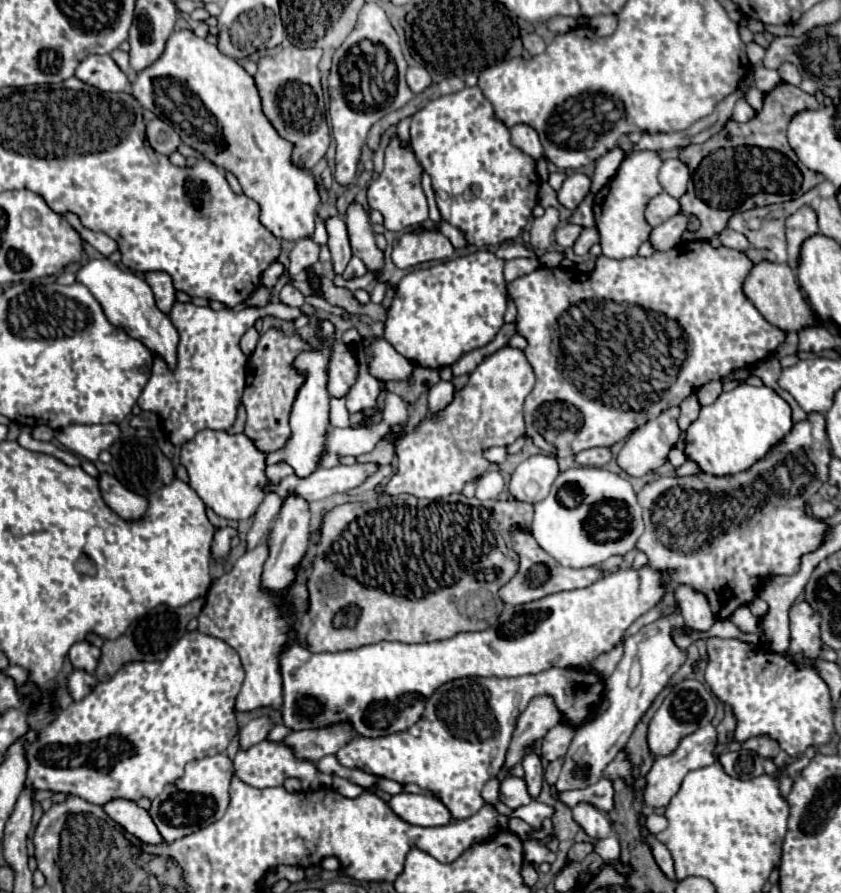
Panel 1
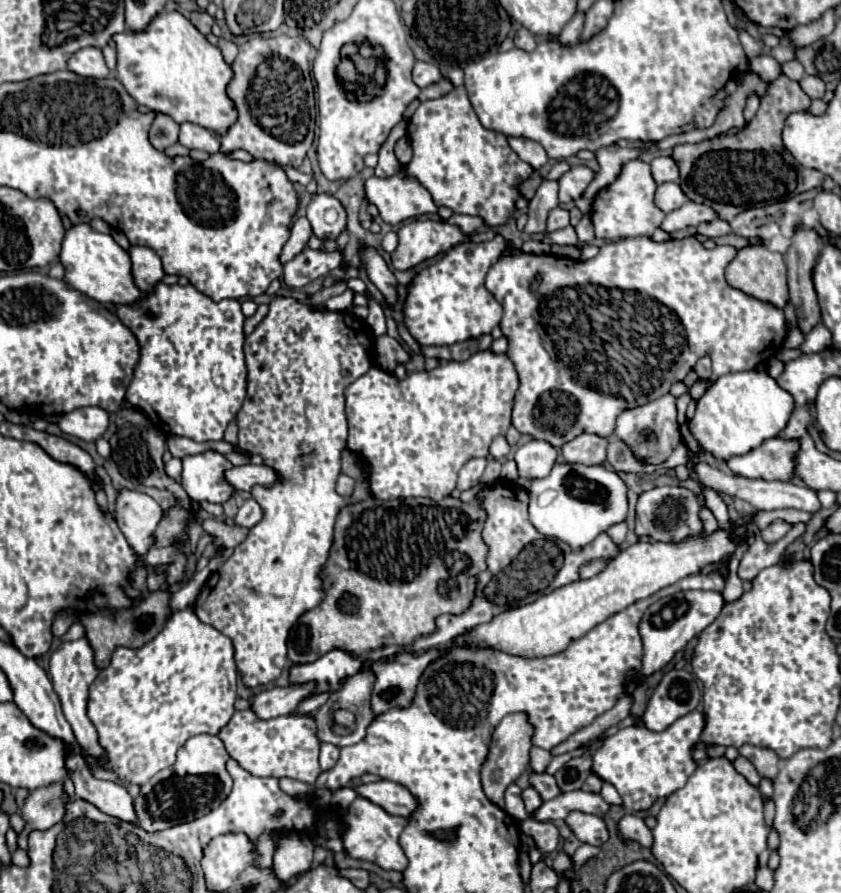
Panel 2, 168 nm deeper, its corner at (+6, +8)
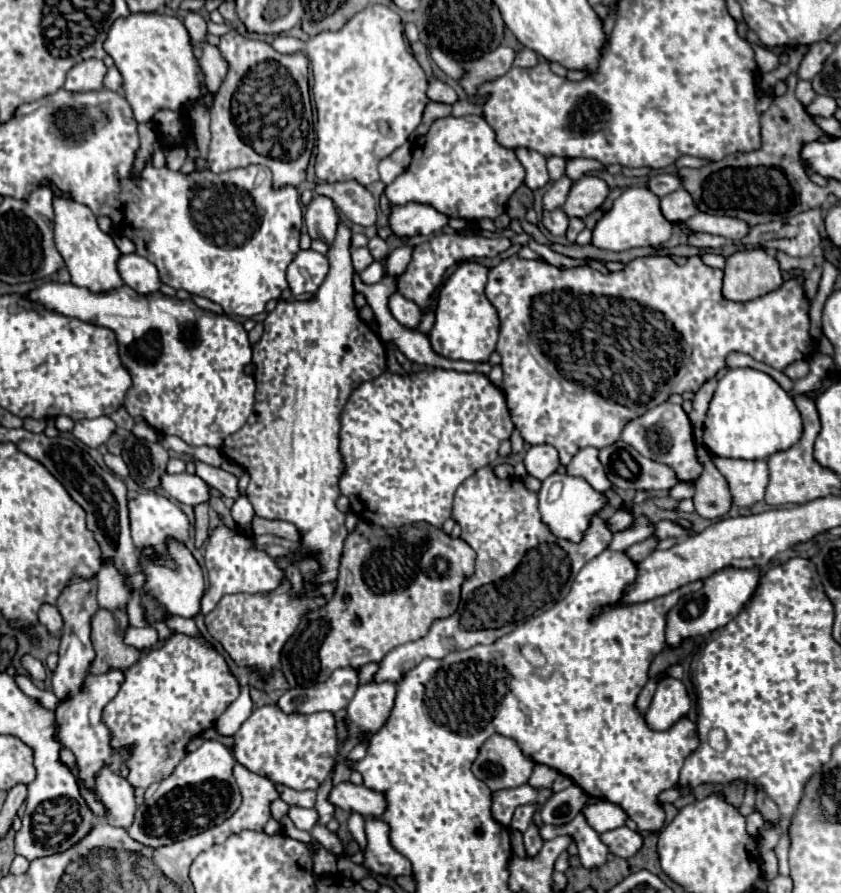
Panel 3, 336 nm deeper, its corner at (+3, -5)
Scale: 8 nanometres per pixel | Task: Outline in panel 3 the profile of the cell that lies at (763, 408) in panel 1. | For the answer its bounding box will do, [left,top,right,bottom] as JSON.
[704,367,802,459]

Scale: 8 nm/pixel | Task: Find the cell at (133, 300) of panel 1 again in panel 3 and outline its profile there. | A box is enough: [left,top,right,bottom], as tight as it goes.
[52,195,122,291]

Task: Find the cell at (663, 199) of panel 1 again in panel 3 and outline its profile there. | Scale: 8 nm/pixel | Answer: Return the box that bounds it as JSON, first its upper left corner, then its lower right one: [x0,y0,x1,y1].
[660,189,698,223]

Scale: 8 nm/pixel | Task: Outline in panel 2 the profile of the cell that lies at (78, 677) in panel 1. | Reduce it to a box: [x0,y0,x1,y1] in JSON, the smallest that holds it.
[49,638,103,756]

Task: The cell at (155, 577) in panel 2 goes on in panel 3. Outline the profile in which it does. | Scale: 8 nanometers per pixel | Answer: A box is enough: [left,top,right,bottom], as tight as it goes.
[146,543,204,619]

